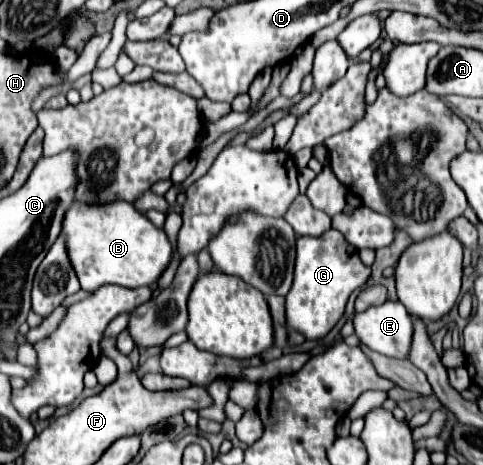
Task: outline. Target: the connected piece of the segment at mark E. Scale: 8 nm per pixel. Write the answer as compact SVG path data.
M385 301L383 305L369 307L363 313L355 313L355 335L371 349L387 357L395 359L407 359L411 341L413 341L413 317L409 315L407 307L401 301Z

